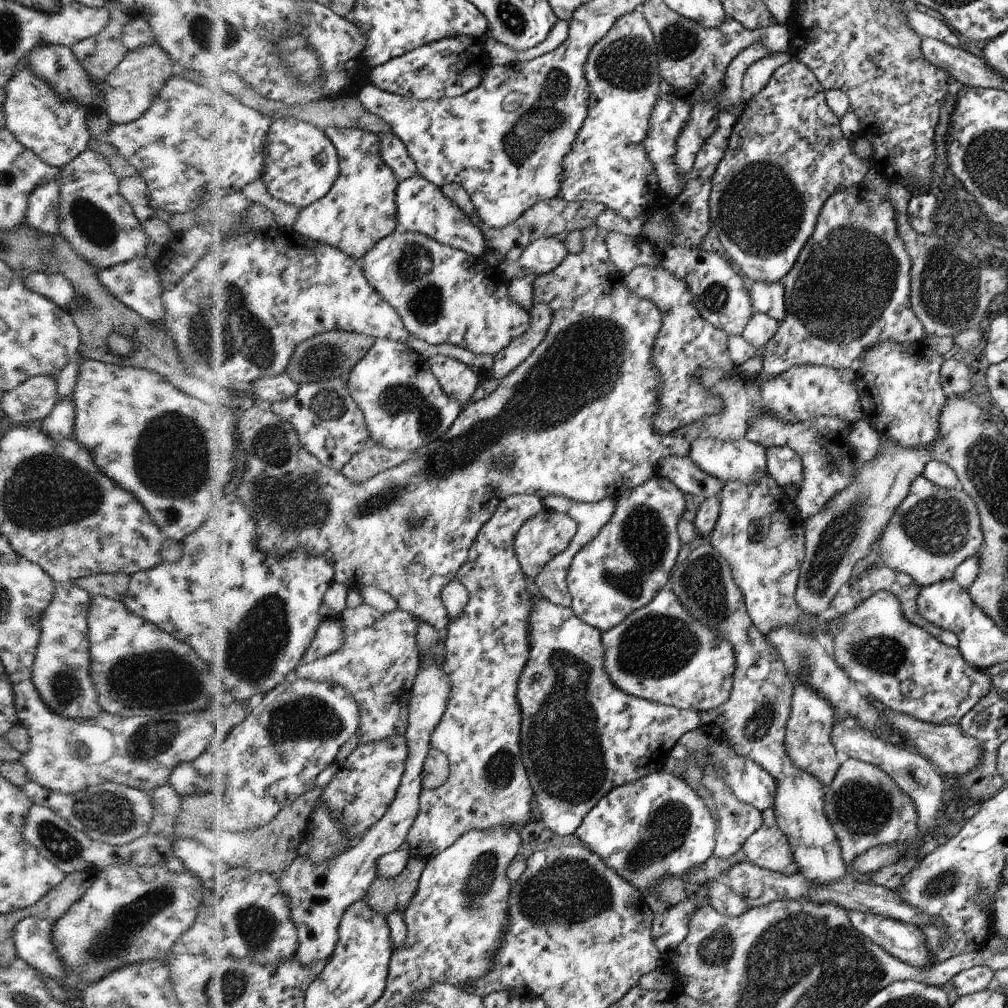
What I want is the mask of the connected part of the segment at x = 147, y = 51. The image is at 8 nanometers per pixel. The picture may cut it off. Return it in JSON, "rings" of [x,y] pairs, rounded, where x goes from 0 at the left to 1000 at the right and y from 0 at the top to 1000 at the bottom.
{"rings":[[[156,44],[128,51],[102,83],[105,112],[110,124],[123,124],[140,117],[159,89],[175,72],[173,60]]]}

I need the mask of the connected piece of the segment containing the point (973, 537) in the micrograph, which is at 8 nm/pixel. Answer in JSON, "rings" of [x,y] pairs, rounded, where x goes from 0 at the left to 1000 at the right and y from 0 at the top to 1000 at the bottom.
{"rings":[[[915,470],[900,483],[901,491],[873,533],[874,558],[888,567],[903,571],[915,583],[944,574],[951,561],[970,551],[974,544],[974,514],[970,502],[953,484],[932,483]]]}

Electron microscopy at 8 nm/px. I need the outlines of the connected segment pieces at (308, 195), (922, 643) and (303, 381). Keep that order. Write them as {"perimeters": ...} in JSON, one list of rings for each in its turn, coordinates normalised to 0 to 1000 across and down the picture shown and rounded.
{"perimeters":[[[[291,115],[273,119],[266,135],[262,174],[273,196],[302,208],[326,194],[339,173],[336,149],[323,130]]],[[[874,586],[869,590],[861,593],[853,602],[850,602],[845,608],[832,614],[825,615],[821,619],[829,619],[831,622],[831,629],[828,634],[828,651],[831,660],[840,668],[840,671],[845,676],[849,677],[859,688],[871,699],[877,700],[879,703],[883,702],[885,705],[896,707],[908,711],[910,714],[929,718],[929,719],[951,719],[955,714],[955,711],[962,707],[976,690],[980,689],[983,684],[983,673],[981,670],[976,669],[972,664],[968,664],[962,660],[955,649],[951,647],[949,642],[940,642],[937,640],[935,636],[931,636],[925,632],[921,627],[915,623],[911,623],[907,619],[900,617],[900,613],[896,611],[895,603],[893,602],[892,596],[883,588]]],[[[328,328],[302,339],[290,355],[285,371],[299,383],[325,378],[334,374],[347,373],[360,354],[368,349],[374,339],[369,333],[341,328]]]]}

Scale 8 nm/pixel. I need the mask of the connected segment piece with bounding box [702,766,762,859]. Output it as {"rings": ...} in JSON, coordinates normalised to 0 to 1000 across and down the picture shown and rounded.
{"rings":[[[707,761],[697,766],[696,779],[707,793],[710,809],[713,811],[713,835],[709,850],[721,852],[737,840],[741,831],[748,827],[756,817],[756,807],[741,797],[736,797],[722,783],[717,771]]]}

